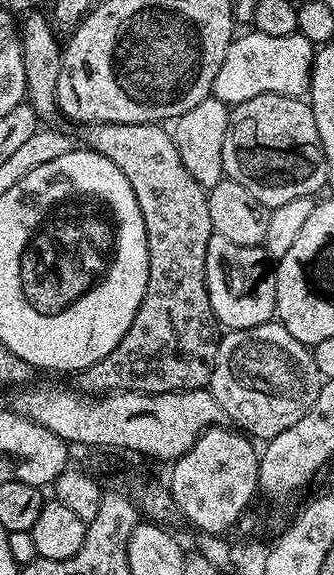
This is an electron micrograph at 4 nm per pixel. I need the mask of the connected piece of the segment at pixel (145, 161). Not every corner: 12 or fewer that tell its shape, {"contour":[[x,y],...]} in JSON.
{"contour":[[165,124],[87,125],[136,191],[148,287],[87,395],[207,388],[207,190]]}

